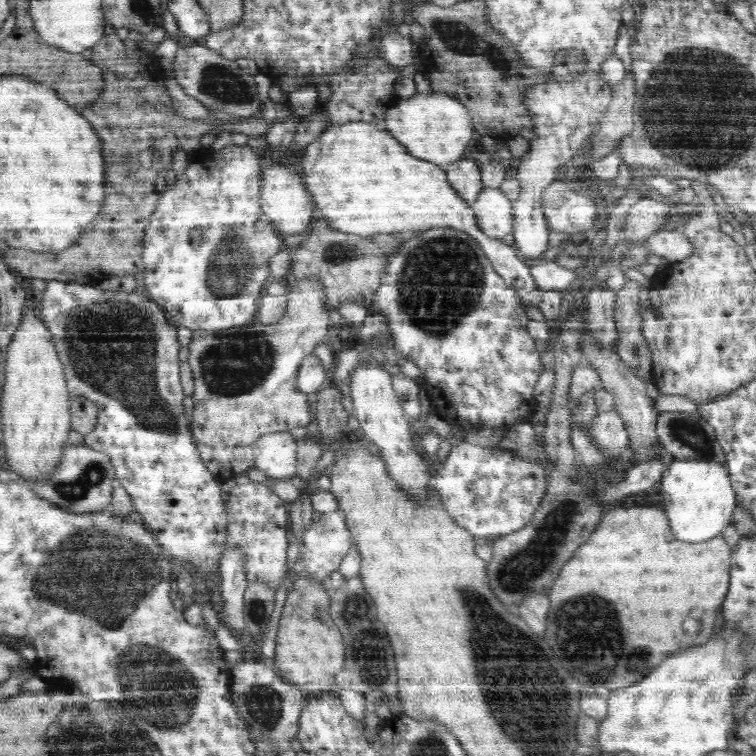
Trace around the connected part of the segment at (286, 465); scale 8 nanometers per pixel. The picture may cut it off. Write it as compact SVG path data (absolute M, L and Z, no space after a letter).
M276 431L260 436L253 446L253 464L263 470L267 478L292 478L297 471L297 441L288 431Z

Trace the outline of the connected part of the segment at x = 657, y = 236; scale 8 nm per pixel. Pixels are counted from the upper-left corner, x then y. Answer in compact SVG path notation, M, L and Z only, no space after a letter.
M682 229L656 231L643 242L643 246L651 254L665 257L672 263L683 261L693 253L693 246L688 242Z

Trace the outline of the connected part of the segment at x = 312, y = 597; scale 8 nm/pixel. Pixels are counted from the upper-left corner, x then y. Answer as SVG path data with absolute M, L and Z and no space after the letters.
M294 576L293 591L287 593L282 608L275 640L275 657L271 665L286 681L302 690L333 690L335 693L335 675L345 665L345 648L342 634L329 613L330 595L322 584L314 583L306 576Z

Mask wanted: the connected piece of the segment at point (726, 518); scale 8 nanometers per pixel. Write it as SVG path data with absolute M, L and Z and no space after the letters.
M675 459L662 472L658 502L665 509L672 534L684 542L704 542L721 534L732 524L736 493L724 464L716 461Z

